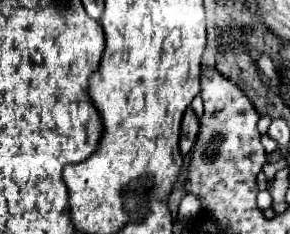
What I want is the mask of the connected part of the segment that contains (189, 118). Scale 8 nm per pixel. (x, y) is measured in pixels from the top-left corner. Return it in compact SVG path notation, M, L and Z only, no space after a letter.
M188 107L184 113L184 119L182 119L182 129L180 129L180 153L182 155L186 155L192 149L196 135L198 135L198 117L196 117L194 109Z

